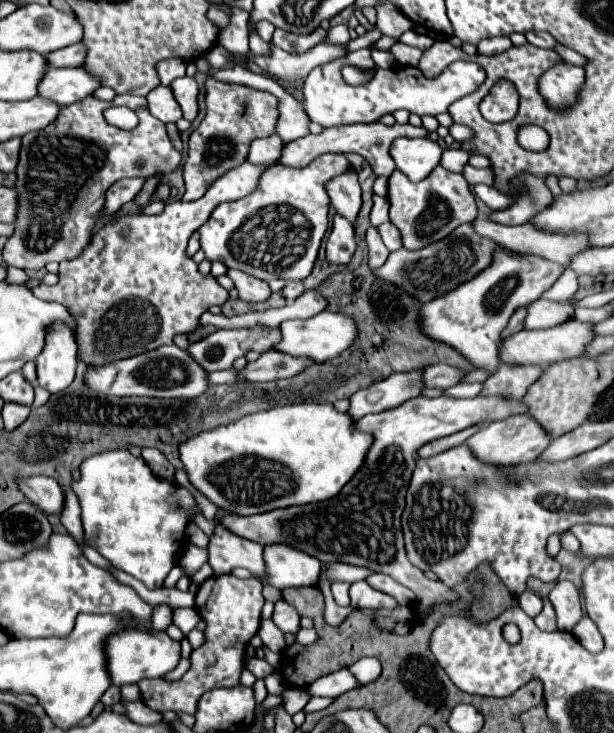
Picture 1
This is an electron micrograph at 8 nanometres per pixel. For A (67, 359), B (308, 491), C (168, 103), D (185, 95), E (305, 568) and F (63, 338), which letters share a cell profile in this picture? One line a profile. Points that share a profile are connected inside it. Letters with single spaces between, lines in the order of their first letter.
A F
B
C
D
E

